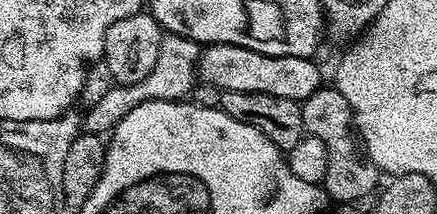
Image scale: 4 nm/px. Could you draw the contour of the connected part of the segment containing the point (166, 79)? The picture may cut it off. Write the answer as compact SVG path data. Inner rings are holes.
M164 33L160 40L159 59L155 67L143 80L131 85L114 85L104 95L98 104L84 111L82 117L82 129L89 134L106 135L117 126L119 120L127 116L127 112L137 108L141 103L150 102L152 99L167 99L180 101L192 93L197 80L197 64L200 61L202 47L190 38L181 37L178 34Z

